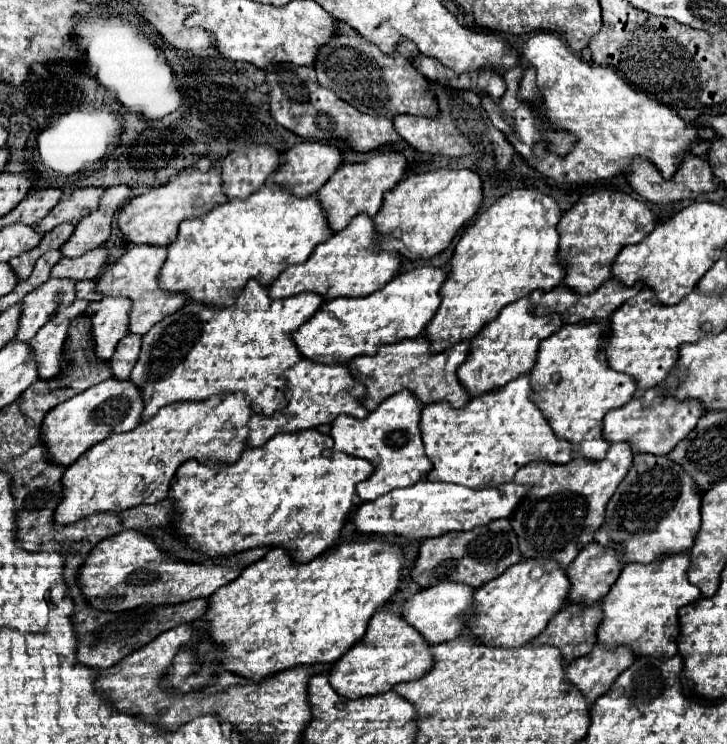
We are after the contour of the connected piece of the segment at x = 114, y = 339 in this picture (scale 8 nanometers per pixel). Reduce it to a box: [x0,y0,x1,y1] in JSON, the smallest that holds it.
[87,297,131,359]

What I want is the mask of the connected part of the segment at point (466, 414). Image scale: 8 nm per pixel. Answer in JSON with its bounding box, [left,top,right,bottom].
[421,373,573,489]

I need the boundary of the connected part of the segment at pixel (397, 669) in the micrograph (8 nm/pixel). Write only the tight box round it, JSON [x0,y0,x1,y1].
[327,609,433,699]

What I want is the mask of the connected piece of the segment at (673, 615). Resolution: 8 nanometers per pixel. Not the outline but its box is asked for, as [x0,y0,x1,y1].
[597,551,701,657]

